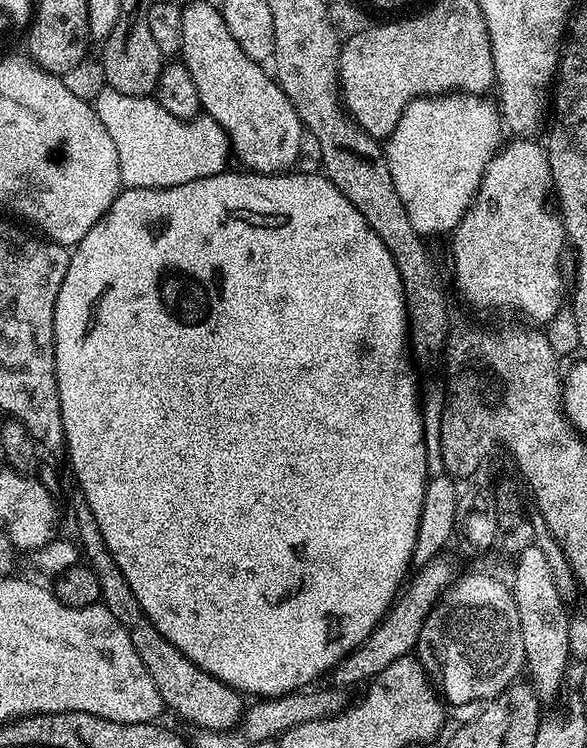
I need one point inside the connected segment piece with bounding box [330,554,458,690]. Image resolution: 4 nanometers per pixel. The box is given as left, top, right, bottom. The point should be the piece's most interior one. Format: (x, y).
(398, 634)

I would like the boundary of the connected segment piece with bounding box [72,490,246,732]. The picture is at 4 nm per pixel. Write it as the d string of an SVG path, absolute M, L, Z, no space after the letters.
M78 490L73 491L72 516L76 519L75 535L78 537L79 551L88 567L94 570L94 574L98 574L103 606L106 610L110 610L110 614L114 614L114 618L118 618L126 634L130 634L130 642L134 642L134 650L138 650L142 666L146 666L150 678L154 678L154 686L158 686L158 694L162 694L165 709L193 724L193 729L196 730L226 732L229 728L236 727L246 711L245 697L226 682L214 678L206 670L190 662L190 658L186 658L182 650L178 650L178 646L166 642L166 638L158 634L154 622L150 622L150 618L144 616L142 606L138 606L138 598L134 598L130 582L126 582L122 570L118 570L118 562L114 562L110 546L106 546L106 538L102 538L102 529L98 527L94 514L90 514L86 498Z

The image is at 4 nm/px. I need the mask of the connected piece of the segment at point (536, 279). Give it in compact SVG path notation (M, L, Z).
M532 138L509 141L486 166L471 208L450 233L452 276L461 298L478 311L505 308L521 312L533 325L547 326L566 300L560 269L564 244L566 248L564 222L550 203L554 189L545 145Z

